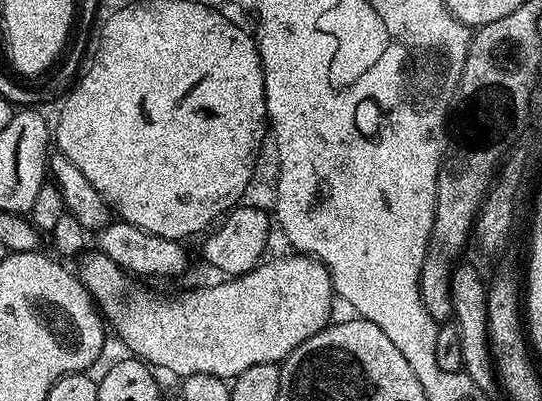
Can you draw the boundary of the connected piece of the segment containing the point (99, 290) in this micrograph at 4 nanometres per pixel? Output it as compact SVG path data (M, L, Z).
M98 249L89 250L79 256L78 264L80 263L80 268L78 268L78 274L81 283L88 290L88 294L92 296L107 322L111 326L112 323L116 326L116 331L120 334L121 341L132 350L129 352L135 358L147 361L153 368L159 369L161 367L162 370L169 371L170 374L177 375L177 377L193 375L194 373L210 373L211 375L217 375L222 380L232 381L252 365L262 365L263 363L279 364L291 351L298 349L298 345L302 345L302 341L314 337L314 333L318 333L323 327L327 327L333 318L332 295L334 296L334 288L332 285L332 274L329 273L323 263L319 263L317 259L313 259L310 255L291 254L284 255L281 259L270 260L271 258L269 258L267 261L261 261L255 269L248 271L244 275L225 278L220 281L224 283L216 283L213 287L200 287L197 291L188 291L181 299L156 299L152 292L142 291L140 288L135 287L132 284L135 282L129 278L125 271L118 265L114 265L114 261L110 261L110 257L106 257L106 253L102 253Z

